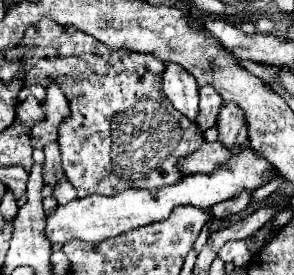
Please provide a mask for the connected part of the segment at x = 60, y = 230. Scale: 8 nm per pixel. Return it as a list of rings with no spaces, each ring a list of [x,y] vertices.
[[[244,150],[238,156],[234,156],[228,164],[214,170],[212,174],[184,176],[174,186],[162,186],[162,188],[152,188],[152,190],[130,188],[114,196],[92,194],[86,198],[76,198],[68,202],[66,206],[56,206],[52,214],[46,214],[46,236],[52,244],[56,242],[64,244],[72,238],[86,240],[86,242],[102,242],[110,236],[118,236],[120,232],[164,220],[170,216],[170,212],[176,206],[192,204],[196,208],[212,208],[214,204],[226,198],[232,198],[242,188],[250,188],[250,190],[258,188],[264,176],[270,172],[272,172],[272,164],[268,164],[268,160],[264,160],[262,156],[256,156],[256,152],[252,150]]]

